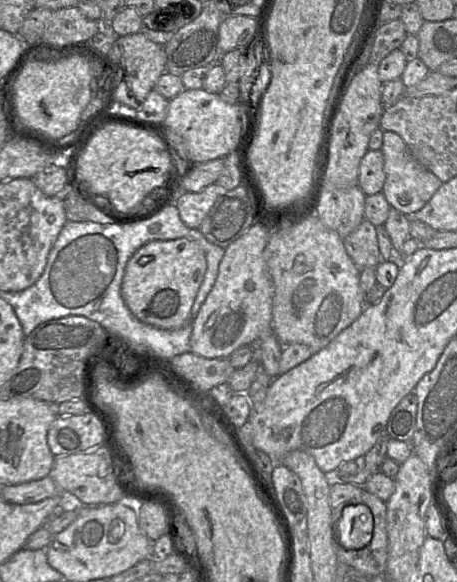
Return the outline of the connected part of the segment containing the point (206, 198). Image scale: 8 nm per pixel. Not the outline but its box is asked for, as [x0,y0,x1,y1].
[175,183,227,229]

